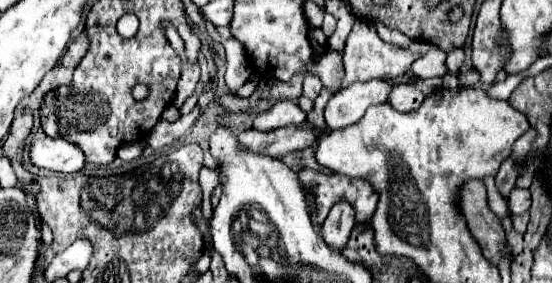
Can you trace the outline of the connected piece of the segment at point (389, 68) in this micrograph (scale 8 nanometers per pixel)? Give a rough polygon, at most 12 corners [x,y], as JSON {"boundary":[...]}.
{"boundary":[[357,19],[345,45],[343,89],[365,79],[393,81],[425,55],[403,49]]}

